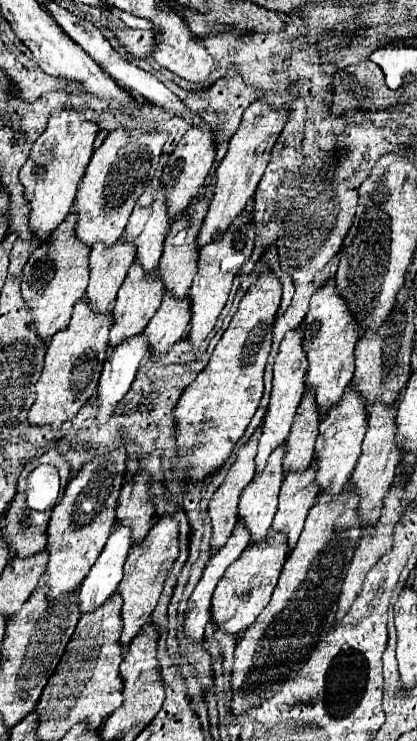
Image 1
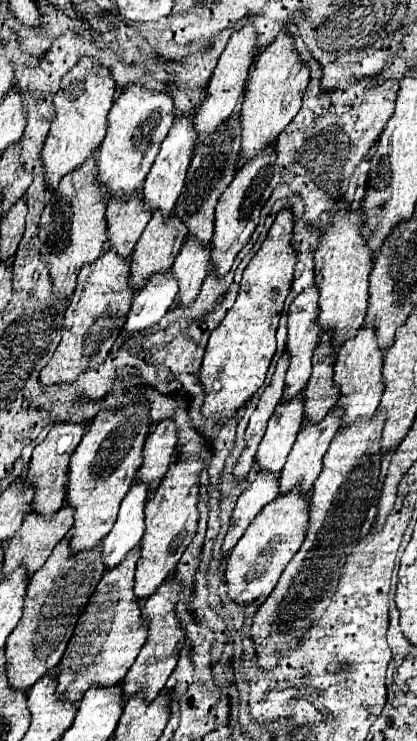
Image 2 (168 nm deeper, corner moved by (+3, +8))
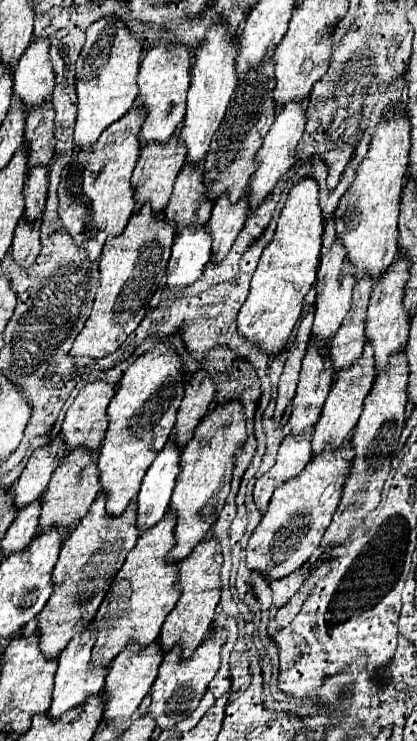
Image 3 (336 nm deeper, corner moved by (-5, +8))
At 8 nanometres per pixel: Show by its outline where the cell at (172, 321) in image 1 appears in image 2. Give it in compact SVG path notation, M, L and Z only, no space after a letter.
M188 240L180 254L174 260L172 276L178 280L178 294L176 294L176 306L190 306L202 286L206 272L206 260L208 260L208 246L202 248L196 240Z

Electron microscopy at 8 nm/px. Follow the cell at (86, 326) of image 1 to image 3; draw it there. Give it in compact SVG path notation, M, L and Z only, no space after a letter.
M144 204L132 214L122 234L110 236L106 240L104 252L100 256L100 288L94 300L94 310L86 320L86 326L74 340L74 356L104 358L108 354L114 354L140 326L150 308L154 292L160 288L162 278L166 276L174 236L174 224L166 218L158 218L150 204Z

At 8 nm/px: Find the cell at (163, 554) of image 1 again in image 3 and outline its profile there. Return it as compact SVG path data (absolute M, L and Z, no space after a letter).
M234 396L224 406L212 408L198 424L194 438L184 446L182 472L176 480L176 488L170 502L170 510L178 514L176 548L172 548L168 556L170 562L184 560L190 554L190 550L206 538L208 530L218 520L224 508L224 500L230 492L236 454L244 448L246 440L246 418L242 414L240 398Z

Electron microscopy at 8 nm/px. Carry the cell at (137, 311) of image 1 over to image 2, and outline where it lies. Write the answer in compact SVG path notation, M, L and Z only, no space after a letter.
M152 216L148 226L144 228L140 240L136 242L136 248L134 248L132 260L130 260L128 286L134 290L134 294L140 292L152 276L164 274L166 270L170 270L176 254L180 252L180 248L184 244L184 238L186 238L186 226L176 216L170 216L170 220L162 220L162 216Z

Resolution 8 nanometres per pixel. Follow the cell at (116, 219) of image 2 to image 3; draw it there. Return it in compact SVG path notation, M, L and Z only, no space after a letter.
M176 132L168 142L164 144L146 144L144 150L142 150L142 156L136 164L136 170L134 170L134 176L132 176L132 184L134 184L134 190L136 190L136 210L142 208L142 204L150 202L154 212L162 212L170 200L170 194L172 194L172 186L174 186L174 180L182 168L186 160L186 148L180 140L180 134Z

